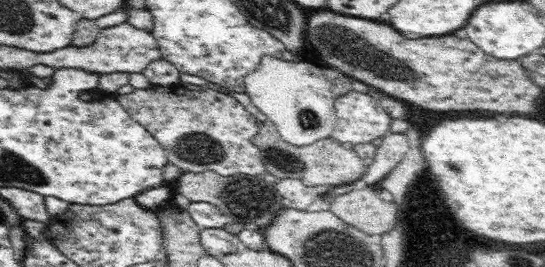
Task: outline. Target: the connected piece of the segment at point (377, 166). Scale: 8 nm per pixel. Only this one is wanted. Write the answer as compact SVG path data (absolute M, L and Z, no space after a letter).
M388 131L377 147L374 159L366 161L367 169L360 180L360 185L372 185L382 181L387 173L404 159L408 149L406 134Z

